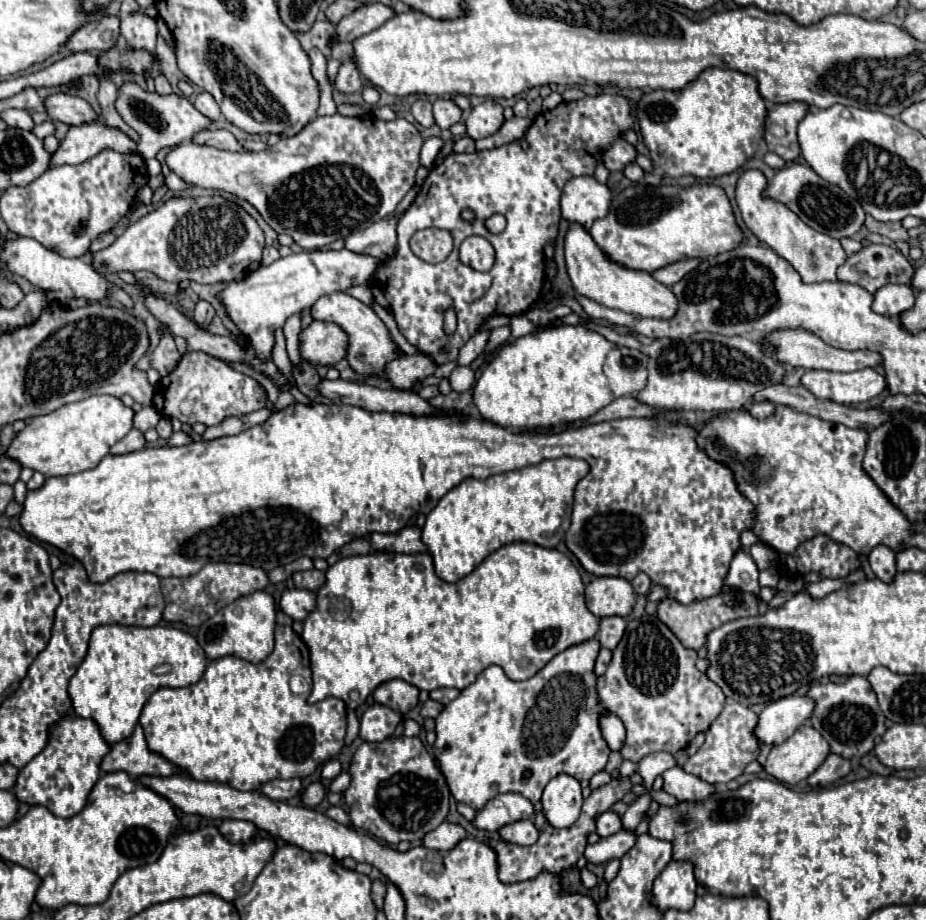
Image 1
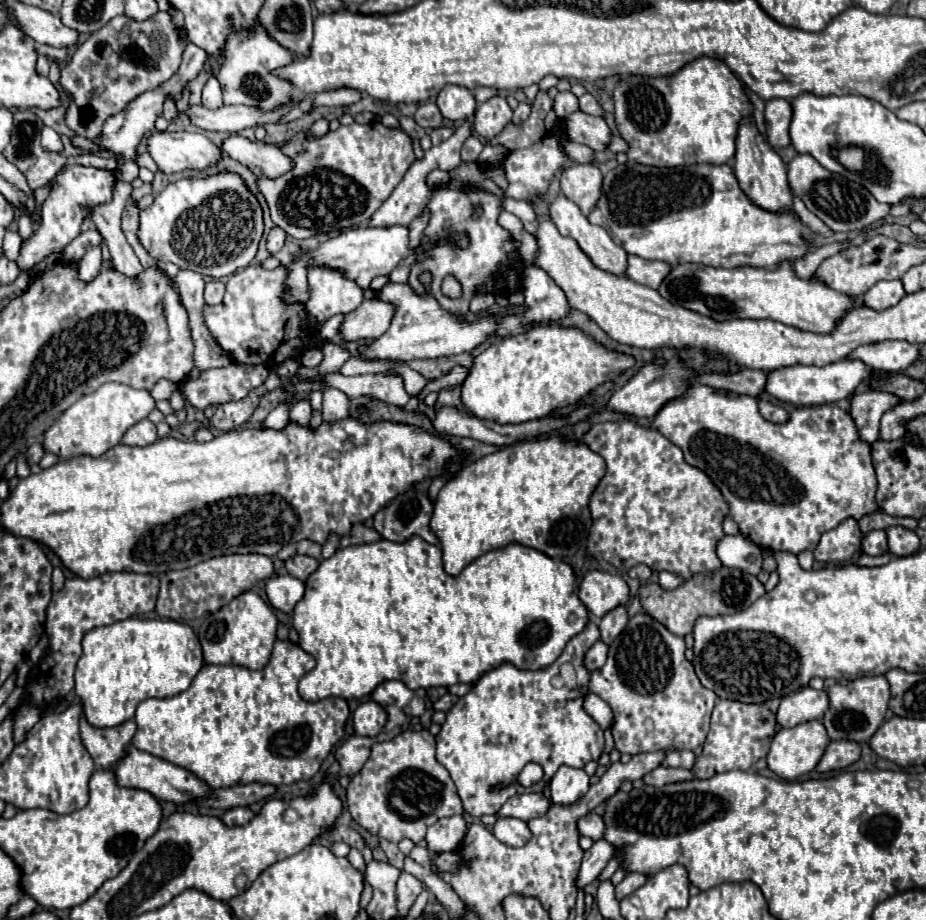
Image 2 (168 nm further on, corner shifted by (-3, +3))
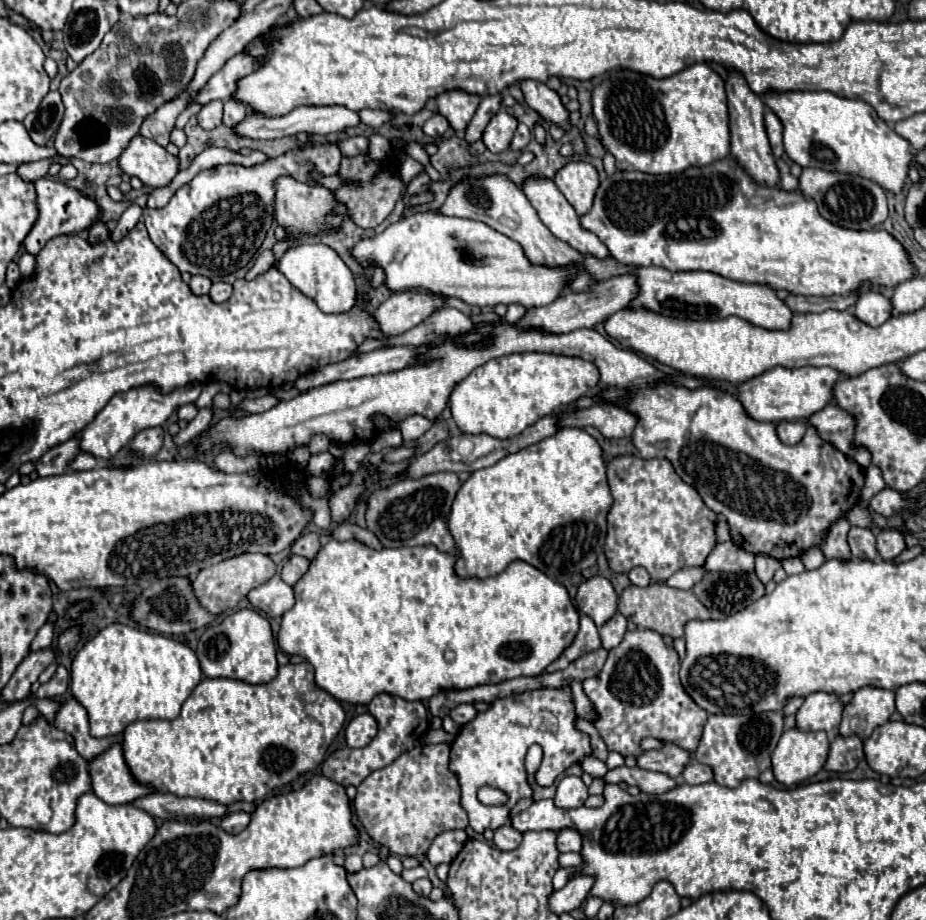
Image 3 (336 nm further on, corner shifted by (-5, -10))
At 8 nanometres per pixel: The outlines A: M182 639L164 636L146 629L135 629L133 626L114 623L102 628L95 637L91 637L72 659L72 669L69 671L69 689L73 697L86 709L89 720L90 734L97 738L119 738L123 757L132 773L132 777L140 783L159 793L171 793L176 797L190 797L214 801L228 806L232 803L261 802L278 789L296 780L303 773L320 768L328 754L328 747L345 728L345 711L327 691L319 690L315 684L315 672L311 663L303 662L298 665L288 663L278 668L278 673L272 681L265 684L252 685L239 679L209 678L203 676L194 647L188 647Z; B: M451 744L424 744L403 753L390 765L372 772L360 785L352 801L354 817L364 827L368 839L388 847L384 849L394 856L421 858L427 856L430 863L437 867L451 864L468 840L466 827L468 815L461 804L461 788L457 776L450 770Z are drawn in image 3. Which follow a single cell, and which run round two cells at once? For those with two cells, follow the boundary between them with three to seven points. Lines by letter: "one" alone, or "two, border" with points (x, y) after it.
A: two, border (203, 676), (183, 701), (174, 718), (134, 720), (119, 737)
B: two, border (464, 830), (459, 828), (444, 830), (429, 844), (424, 853), (425, 855)

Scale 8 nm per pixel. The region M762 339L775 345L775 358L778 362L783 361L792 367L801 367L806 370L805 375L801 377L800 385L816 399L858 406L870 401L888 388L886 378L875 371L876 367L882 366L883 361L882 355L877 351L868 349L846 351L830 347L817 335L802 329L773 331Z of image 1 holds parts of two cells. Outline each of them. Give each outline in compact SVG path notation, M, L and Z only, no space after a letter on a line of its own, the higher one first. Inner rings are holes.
M802 329L773 331L762 339L775 345L775 358L778 362L783 361L795 368L801 367L805 370L815 369L831 372L851 372L865 369L866 367L875 369L878 366L882 366L883 357L877 351L869 351L868 349L846 351L844 349L830 347L822 339L817 337L817 335Z
M870 367L851 372L810 369L804 374L800 385L809 394L841 405L858 406L888 388L886 378Z

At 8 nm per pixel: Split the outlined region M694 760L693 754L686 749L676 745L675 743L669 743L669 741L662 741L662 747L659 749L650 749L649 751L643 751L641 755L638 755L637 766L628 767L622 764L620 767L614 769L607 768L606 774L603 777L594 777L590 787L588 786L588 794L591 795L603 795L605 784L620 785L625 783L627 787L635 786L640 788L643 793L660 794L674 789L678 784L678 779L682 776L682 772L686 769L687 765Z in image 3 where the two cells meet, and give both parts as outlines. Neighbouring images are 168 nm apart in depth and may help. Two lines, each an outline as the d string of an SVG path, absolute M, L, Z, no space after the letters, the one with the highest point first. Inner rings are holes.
M662 741L662 747L659 749L644 750L641 755L638 755L637 767L647 771L664 773L672 779L680 779L686 766L690 765L693 760L693 754L690 751L682 749L675 743Z
M622 764L614 769L607 768L603 777L594 777L590 787L588 786L588 794L603 795L605 784L620 785L625 783L627 787L635 786L640 788L643 793L660 794L674 789L678 784L678 779L672 779L664 775L664 773L647 771L640 767L628 767Z

